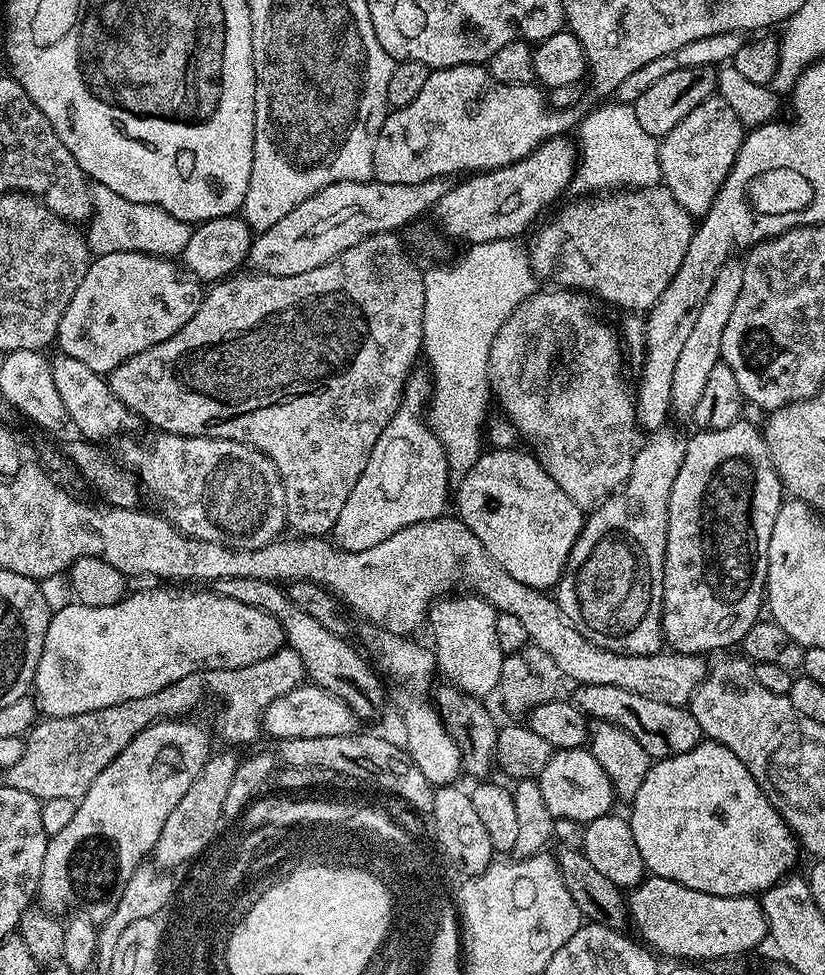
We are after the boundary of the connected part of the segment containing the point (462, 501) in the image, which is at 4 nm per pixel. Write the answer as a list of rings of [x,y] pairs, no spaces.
[[[519,447],[492,448],[481,451],[478,462],[462,478],[462,482],[454,492],[454,508],[459,519],[486,546],[490,558],[506,570],[518,582],[526,582],[526,586],[534,586],[541,590],[555,589],[564,573],[566,562],[570,558],[570,550],[578,538],[586,519],[585,513],[573,502],[550,478],[548,471],[540,464],[539,459],[531,451],[519,452]]]

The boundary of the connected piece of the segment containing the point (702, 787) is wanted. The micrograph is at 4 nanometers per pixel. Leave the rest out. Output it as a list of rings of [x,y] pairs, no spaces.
[[[704,738],[701,739],[698,746],[694,746],[694,750],[686,750],[686,754],[657,759],[653,763],[652,769],[646,774],[642,786],[638,786],[638,794],[630,801],[630,808],[632,808],[630,823],[634,842],[638,846],[638,854],[642,854],[645,869],[653,876],[670,878],[682,886],[690,886],[690,890],[698,890],[715,896],[762,894],[767,888],[774,887],[779,880],[783,880],[795,869],[792,868],[796,864],[796,852],[798,853],[798,841],[795,834],[787,822],[776,813],[776,807],[766,798],[764,791],[754,782],[750,770],[746,770],[746,766],[742,766],[742,760],[738,758],[738,754],[734,754],[725,744]]]

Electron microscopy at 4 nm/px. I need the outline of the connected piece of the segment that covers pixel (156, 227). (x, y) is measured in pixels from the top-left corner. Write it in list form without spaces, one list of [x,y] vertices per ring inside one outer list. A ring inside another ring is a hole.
[[[93,183],[90,189],[92,218],[89,225],[91,228],[87,229],[86,237],[93,253],[99,256],[112,253],[150,253],[165,258],[183,255],[193,225],[174,218],[153,204],[130,202],[101,184]]]

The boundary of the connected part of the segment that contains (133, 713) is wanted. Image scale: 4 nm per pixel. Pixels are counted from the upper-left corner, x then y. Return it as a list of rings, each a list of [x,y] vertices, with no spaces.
[[[282,647],[270,658],[254,662],[250,666],[238,666],[226,670],[191,672],[186,678],[178,678],[170,686],[150,694],[146,698],[134,698],[106,710],[94,710],[90,714],[73,716],[49,716],[41,719],[27,733],[22,758],[3,773],[3,783],[14,790],[26,790],[38,801],[52,798],[70,798],[79,801],[90,790],[94,778],[118,758],[126,746],[142,729],[158,720],[188,718],[203,700],[217,700],[221,704],[216,716],[216,728],[232,744],[248,744],[262,736],[264,711],[282,694],[305,683],[306,673],[302,658],[293,648]]]

